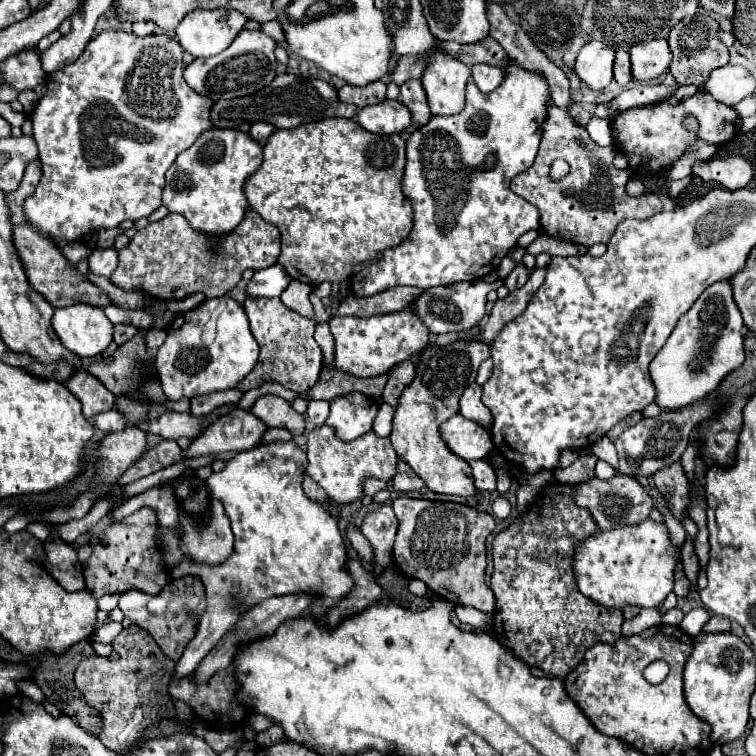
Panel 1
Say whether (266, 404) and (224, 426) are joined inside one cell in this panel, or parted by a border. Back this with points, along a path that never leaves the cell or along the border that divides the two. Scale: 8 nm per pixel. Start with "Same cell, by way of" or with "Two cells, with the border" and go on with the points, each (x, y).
Two cells, with the border (251, 410), (251, 413), (253, 413), (255, 417), (261, 419), (261, 421), (263, 421), (263, 423), (265, 423), (265, 425), (268, 425), (270, 428)

